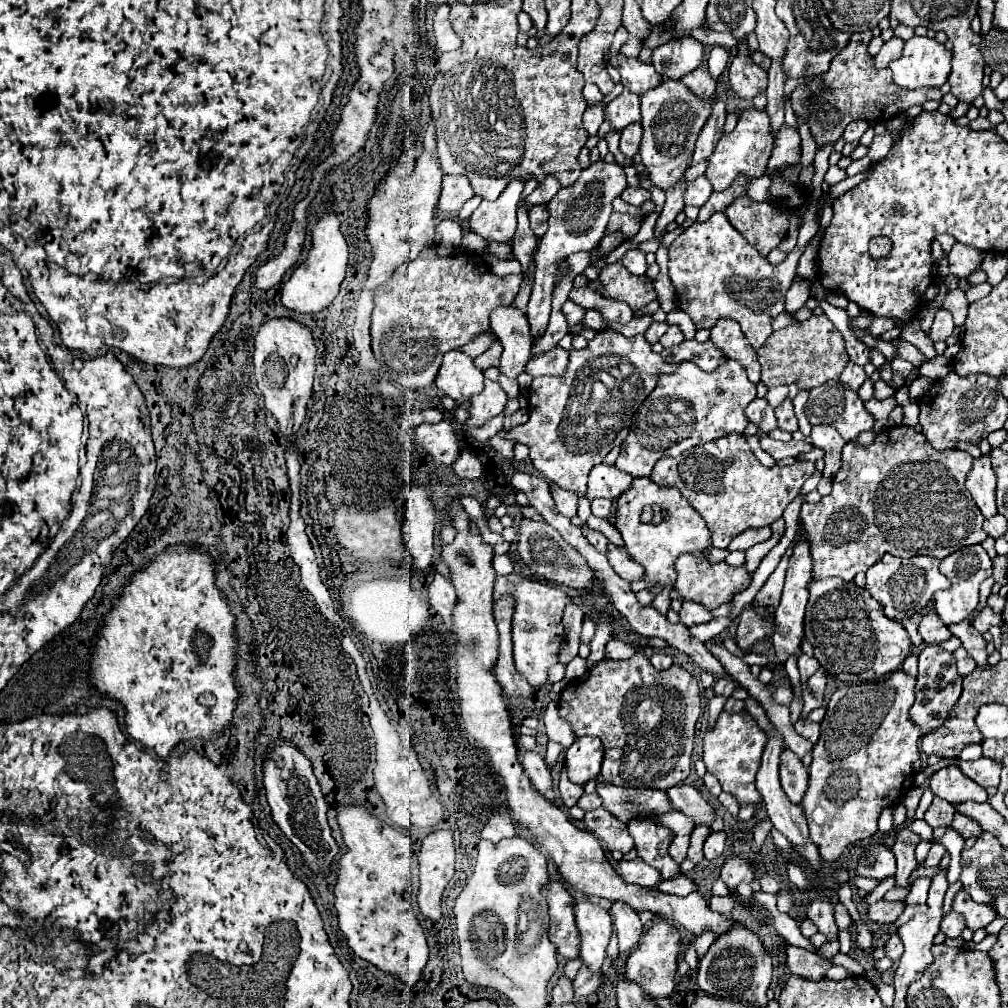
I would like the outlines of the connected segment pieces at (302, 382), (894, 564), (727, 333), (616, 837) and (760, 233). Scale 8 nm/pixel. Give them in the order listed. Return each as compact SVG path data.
M269 318L255 334L255 378L261 394L265 396L265 408L275 416L281 430L299 430L305 420L305 404L311 398L311 384L315 372L315 344L311 330L291 318Z
M885 554L881 560L875 562L875 566L867 570L867 590L883 606L883 612L893 620L903 620L921 612L933 598L933 594L937 590L949 588L949 584L951 582L947 580L947 576L939 572L939 560L933 556L897 558Z
M719 320L715 328L711 328L711 340L723 350L725 358L739 360L743 368L747 370L747 376L753 384L759 382L761 378L761 368L757 362L757 352L749 348L747 338L743 336L739 324L735 320Z
M603 806L585 812L581 822L573 822L581 828L585 828L587 832L595 834L609 850L619 850L623 854L627 854L633 848L633 838L627 832L627 826L623 822L619 822L609 810L605 810Z
M749 196L735 198L725 208L725 214L761 256L777 248L787 234L787 214L773 204L755 202Z

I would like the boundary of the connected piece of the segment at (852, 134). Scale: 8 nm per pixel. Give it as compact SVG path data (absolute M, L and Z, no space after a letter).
M855 120L855 122L851 122L851 124L845 128L843 140L845 140L845 142L859 142L867 128L869 128L869 124L867 124L865 120Z

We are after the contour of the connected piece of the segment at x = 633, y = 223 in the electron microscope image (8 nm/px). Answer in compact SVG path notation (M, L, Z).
M613 214L613 218L607 224L607 232L621 230L625 240L629 240L629 238L633 238L637 234L639 226L641 226L641 220L637 216L631 216L631 214Z

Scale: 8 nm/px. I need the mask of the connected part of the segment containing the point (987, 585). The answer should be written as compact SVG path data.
M993 577L987 578L987 580L981 584L981 602L979 602L979 608L975 608L975 612L973 612L967 620L973 620L973 616L975 616L975 614L979 614L979 612L987 606L987 596L991 594L991 586L993 586L993 584L995 584Z

